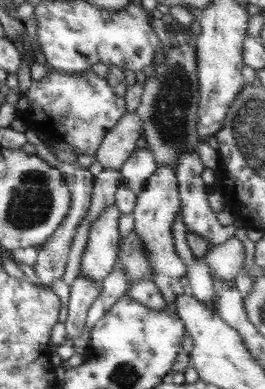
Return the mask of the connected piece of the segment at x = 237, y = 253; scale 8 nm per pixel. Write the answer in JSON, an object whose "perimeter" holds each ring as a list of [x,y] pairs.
{"perimeter":[[[237,238],[228,239],[225,243],[210,249],[204,256],[210,277],[226,283],[233,282],[238,271],[243,267],[245,253],[246,248]]]}

